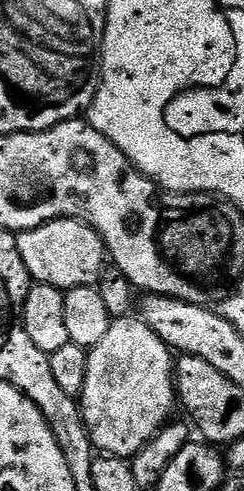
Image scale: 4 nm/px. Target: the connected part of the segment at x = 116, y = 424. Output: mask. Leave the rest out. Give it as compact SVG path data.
M137 315L111 319L108 334L88 352L88 374L84 374L84 390L80 397L82 422L90 441L99 453L133 458L160 428L171 419L176 408L176 360L172 349Z

